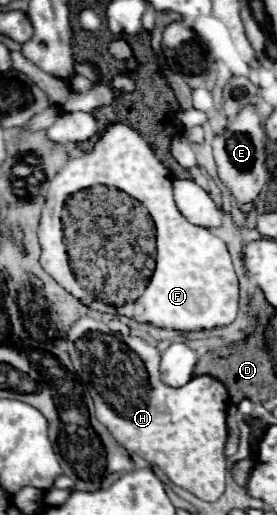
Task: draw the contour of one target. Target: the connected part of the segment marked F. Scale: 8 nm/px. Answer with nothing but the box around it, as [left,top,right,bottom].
[39,124,239,330]

